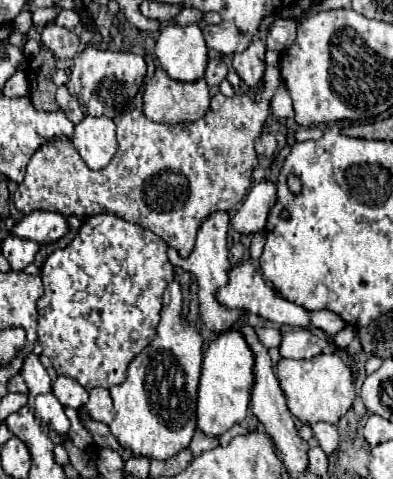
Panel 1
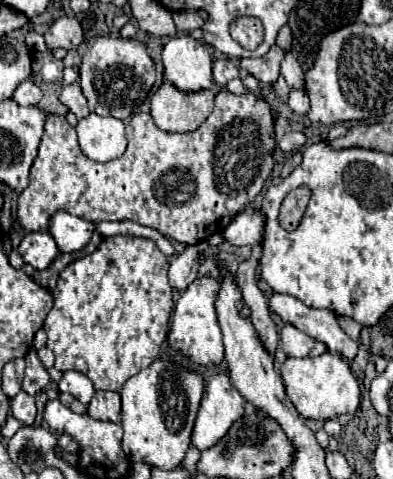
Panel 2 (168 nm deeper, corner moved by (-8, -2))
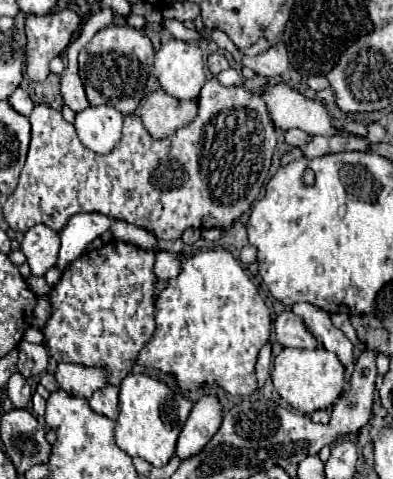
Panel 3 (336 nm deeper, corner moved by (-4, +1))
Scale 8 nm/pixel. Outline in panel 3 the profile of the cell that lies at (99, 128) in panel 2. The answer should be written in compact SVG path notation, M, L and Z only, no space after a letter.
M86 107L84 111L76 113L74 127L78 131L80 141L88 149L104 155L118 145L122 133L122 119L122 113L114 107Z

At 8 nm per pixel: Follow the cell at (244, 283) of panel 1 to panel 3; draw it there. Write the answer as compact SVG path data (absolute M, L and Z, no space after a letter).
M296 303L292 309L298 317L304 319L306 327L314 333L314 337L332 353L338 355L342 365L354 363L354 345L348 337L336 329L330 321L330 315L312 303Z

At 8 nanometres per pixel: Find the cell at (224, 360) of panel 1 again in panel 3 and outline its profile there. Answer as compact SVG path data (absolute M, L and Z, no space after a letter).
M206 395L194 403L192 413L178 437L176 455L184 461L196 455L222 423L222 405L216 395Z

